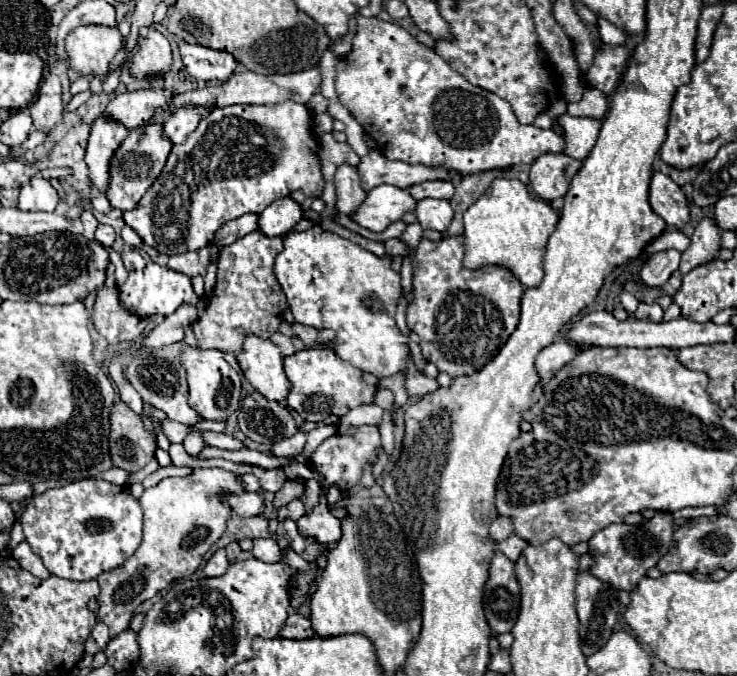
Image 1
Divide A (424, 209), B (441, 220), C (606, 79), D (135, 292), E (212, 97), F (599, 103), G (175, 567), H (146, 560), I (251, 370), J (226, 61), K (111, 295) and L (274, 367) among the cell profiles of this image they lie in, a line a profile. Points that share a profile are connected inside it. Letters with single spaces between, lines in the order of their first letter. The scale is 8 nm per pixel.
A B
C
D
E
F
G H
I L
J
K

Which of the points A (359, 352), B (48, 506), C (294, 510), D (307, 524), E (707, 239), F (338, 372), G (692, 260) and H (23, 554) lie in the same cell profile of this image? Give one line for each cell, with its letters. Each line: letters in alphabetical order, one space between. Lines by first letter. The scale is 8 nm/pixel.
A
B
C
D
E G
F
H

